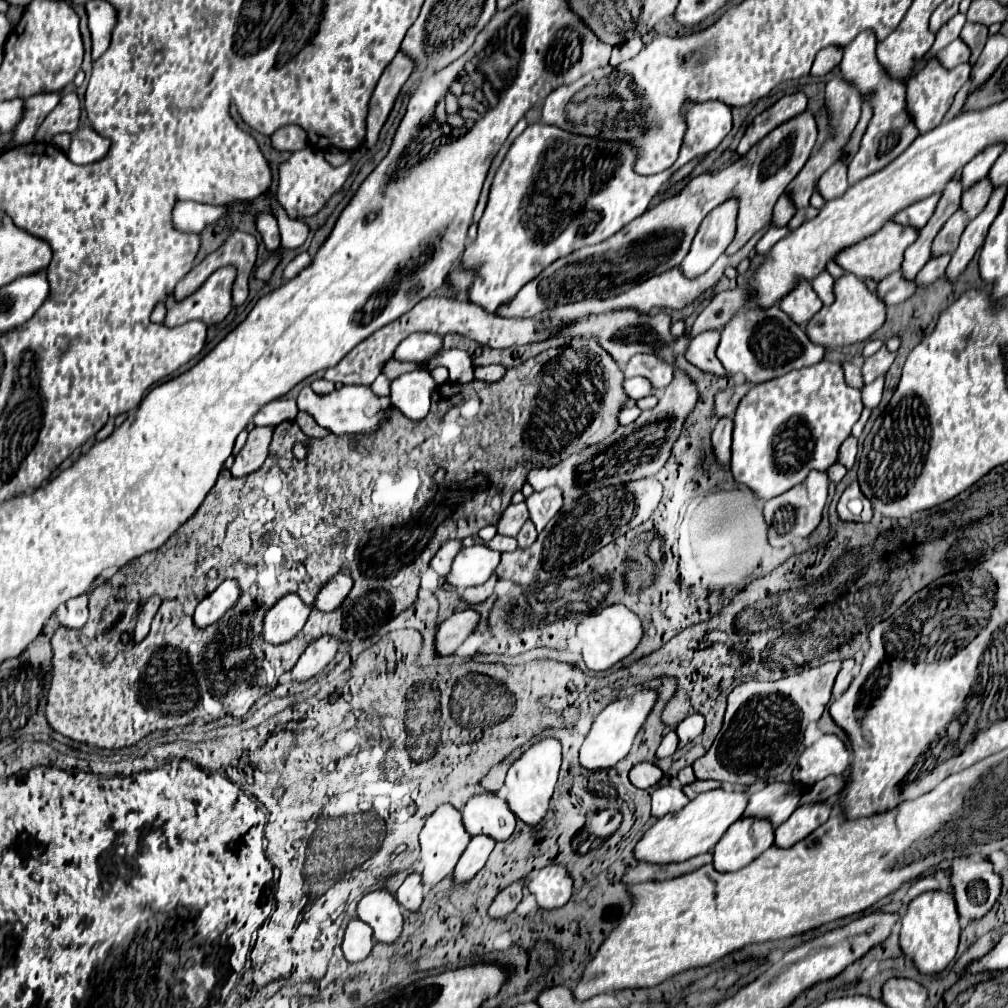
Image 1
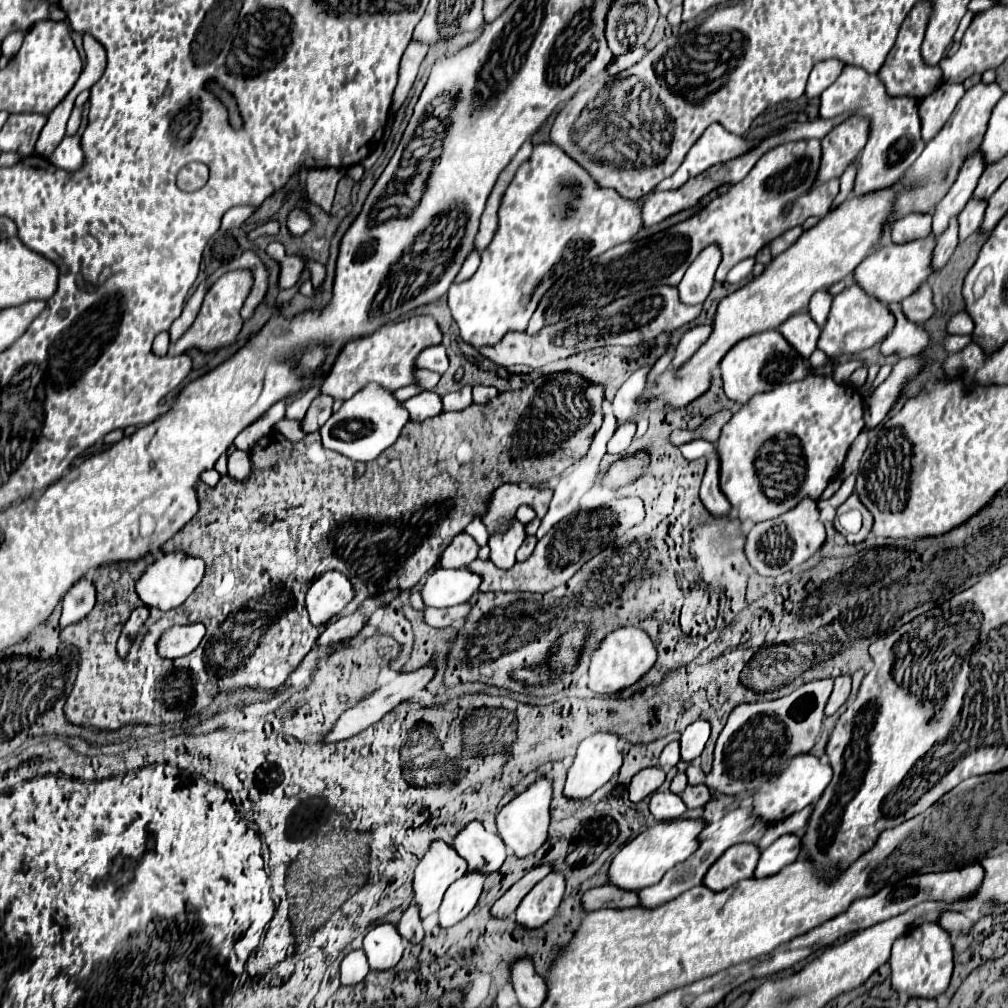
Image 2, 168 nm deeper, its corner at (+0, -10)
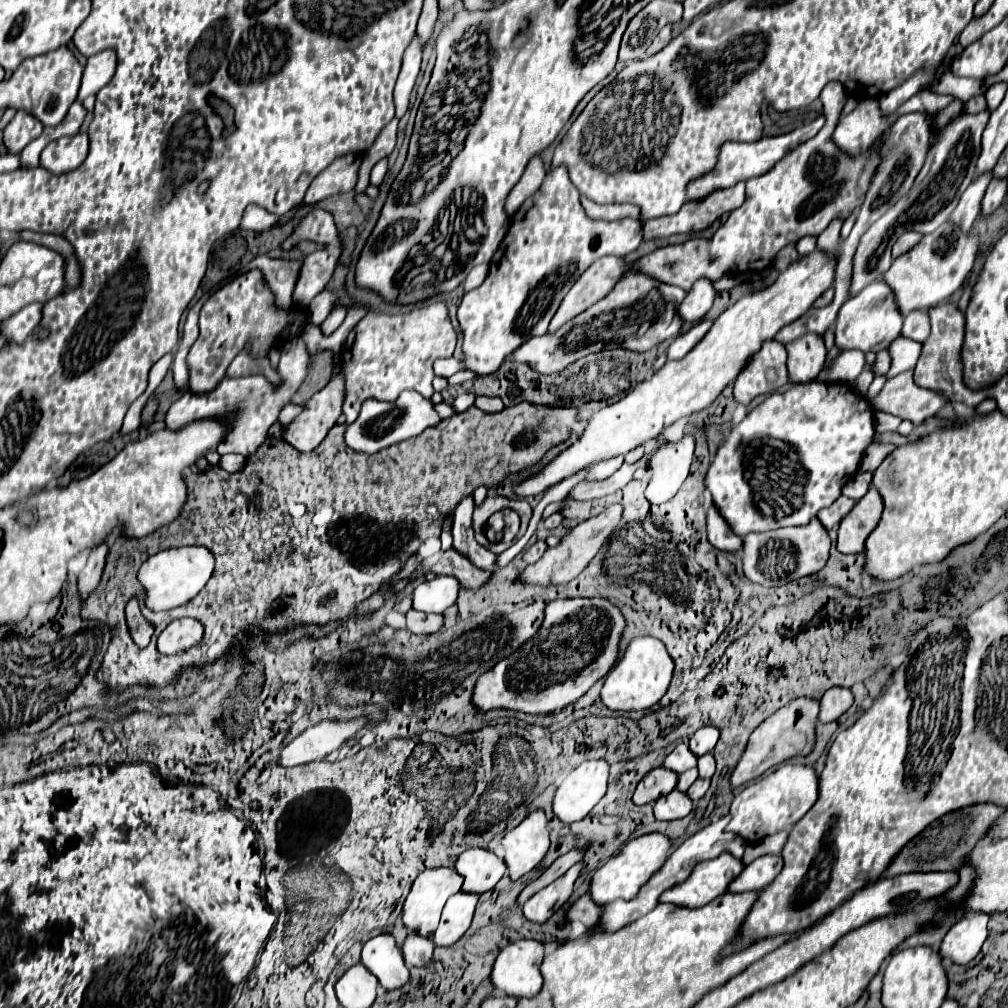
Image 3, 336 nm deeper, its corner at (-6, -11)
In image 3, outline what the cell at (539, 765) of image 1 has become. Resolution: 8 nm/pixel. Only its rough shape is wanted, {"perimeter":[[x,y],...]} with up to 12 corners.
{"perimeter":[[544,811],[502,839],[506,875],[530,873],[550,847]]}

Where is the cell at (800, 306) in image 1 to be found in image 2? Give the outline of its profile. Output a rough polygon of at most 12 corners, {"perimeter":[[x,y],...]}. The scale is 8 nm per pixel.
{"perimeter":[[810,312],[788,318],[778,332],[810,358],[820,326]]}

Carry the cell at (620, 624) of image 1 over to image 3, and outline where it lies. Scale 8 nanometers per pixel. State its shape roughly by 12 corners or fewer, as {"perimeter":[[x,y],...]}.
{"perimeter":[[638,637],[606,675],[602,703],[646,711],[666,695],[674,661]]}

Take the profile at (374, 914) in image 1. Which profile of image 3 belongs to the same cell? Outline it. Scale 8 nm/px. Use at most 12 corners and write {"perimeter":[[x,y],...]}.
{"perimeter":[[392,935],[372,937],[362,965],[386,991],[408,983],[410,971]]}

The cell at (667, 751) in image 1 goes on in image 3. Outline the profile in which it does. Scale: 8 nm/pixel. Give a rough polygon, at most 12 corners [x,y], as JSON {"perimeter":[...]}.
{"perimeter":[[680,745],[666,757],[664,767],[674,773],[696,767],[698,757]]}

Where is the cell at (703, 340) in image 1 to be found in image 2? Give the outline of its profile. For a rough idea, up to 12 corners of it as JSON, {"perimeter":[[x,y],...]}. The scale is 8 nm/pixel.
{"perimeter":[[712,326],[690,328],[676,346],[670,370],[678,370],[706,342]]}

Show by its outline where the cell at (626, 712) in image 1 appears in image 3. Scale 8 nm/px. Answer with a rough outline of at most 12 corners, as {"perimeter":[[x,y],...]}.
{"perimeter":[[606,761],[576,767],[552,809],[562,823],[584,819],[604,797]]}

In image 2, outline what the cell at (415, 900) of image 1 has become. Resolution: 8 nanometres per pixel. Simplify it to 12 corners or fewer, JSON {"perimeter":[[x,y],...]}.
{"perimeter":[[414,902],[404,910],[398,932],[420,942],[422,918]]}

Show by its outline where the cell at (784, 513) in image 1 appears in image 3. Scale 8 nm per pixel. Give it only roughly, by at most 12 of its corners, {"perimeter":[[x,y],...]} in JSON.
{"perimeter":[[818,519],[744,537],[744,575],[780,587],[824,569]]}

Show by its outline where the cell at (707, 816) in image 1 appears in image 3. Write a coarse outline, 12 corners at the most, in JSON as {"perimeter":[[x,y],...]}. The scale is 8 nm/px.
{"perimeter":[[660,833],[632,839],[590,881],[604,905],[632,899],[664,865]]}

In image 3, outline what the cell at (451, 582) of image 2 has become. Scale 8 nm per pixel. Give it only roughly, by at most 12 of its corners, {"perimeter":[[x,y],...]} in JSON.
{"perimeter":[[430,577],[414,589],[412,609],[442,613],[458,579]]}

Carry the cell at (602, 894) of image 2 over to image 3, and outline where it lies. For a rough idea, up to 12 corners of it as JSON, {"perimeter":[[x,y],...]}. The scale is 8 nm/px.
{"perimeter":[[590,895],[568,907],[564,921],[574,939],[591,928],[600,907]]}

